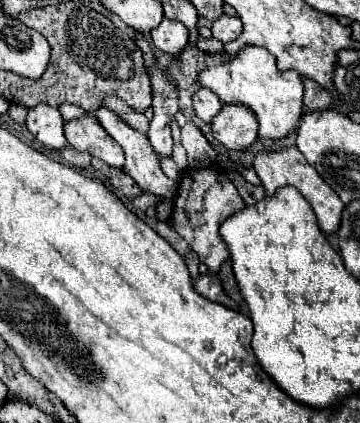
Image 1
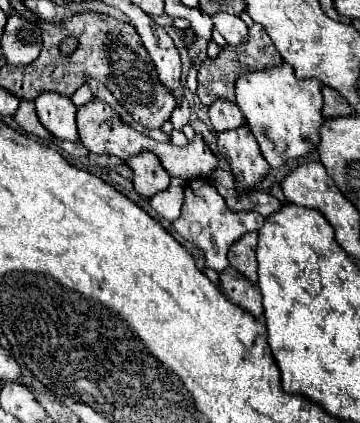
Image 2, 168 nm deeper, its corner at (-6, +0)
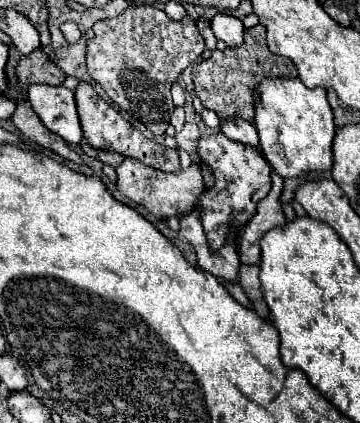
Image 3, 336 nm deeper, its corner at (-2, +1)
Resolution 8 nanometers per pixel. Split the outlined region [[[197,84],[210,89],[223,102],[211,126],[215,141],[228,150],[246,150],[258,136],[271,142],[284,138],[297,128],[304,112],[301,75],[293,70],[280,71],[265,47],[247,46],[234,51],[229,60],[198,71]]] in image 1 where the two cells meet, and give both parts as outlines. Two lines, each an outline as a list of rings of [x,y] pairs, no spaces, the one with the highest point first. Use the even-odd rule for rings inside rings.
[[[247,46],[234,51],[229,60],[198,71],[197,84],[210,89],[223,104],[243,104],[251,109],[258,120],[258,136],[271,142],[297,128],[304,112],[301,75],[293,70],[280,71],[265,47]]]
[[[222,104],[211,126],[215,141],[232,151],[246,150],[258,137],[257,117],[243,104]]]

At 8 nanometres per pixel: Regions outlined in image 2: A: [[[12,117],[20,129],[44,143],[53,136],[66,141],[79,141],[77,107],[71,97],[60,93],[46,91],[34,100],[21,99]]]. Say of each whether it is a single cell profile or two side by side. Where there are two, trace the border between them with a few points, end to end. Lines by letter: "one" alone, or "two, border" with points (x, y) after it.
A: two, border (34, 100), (37, 118), (52, 136)

